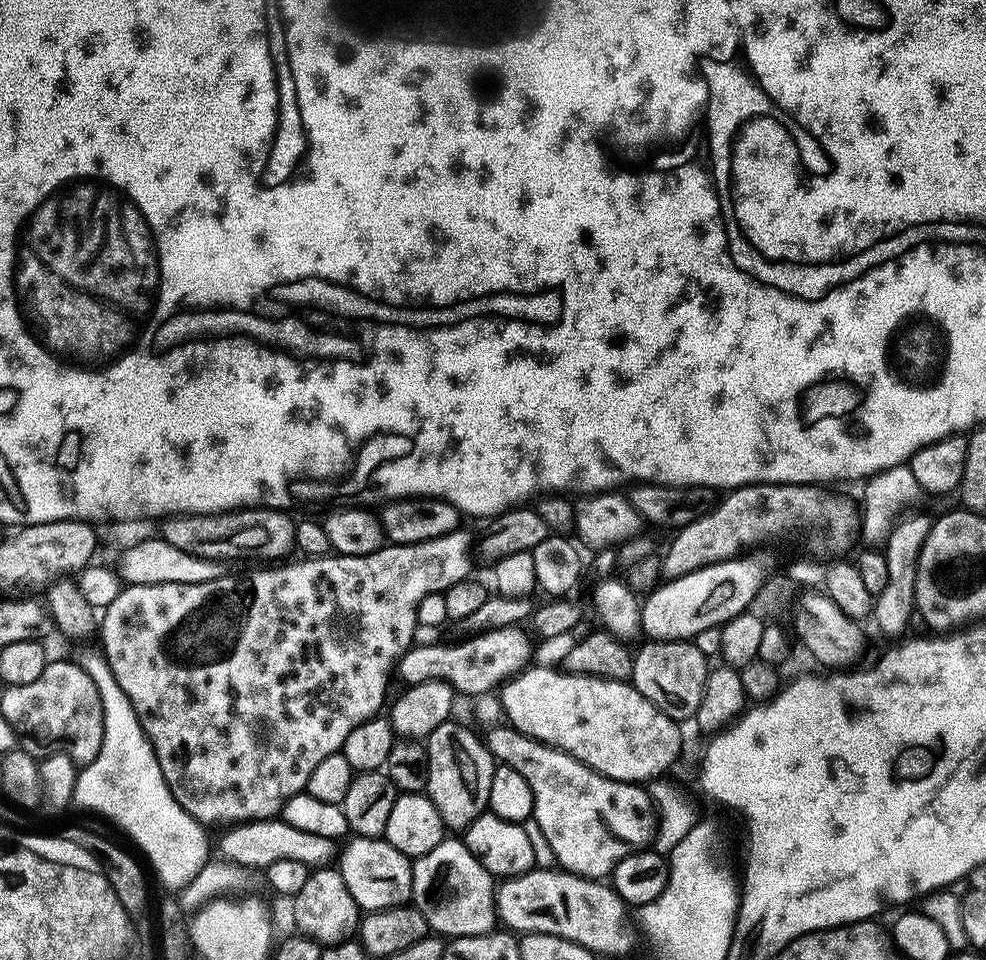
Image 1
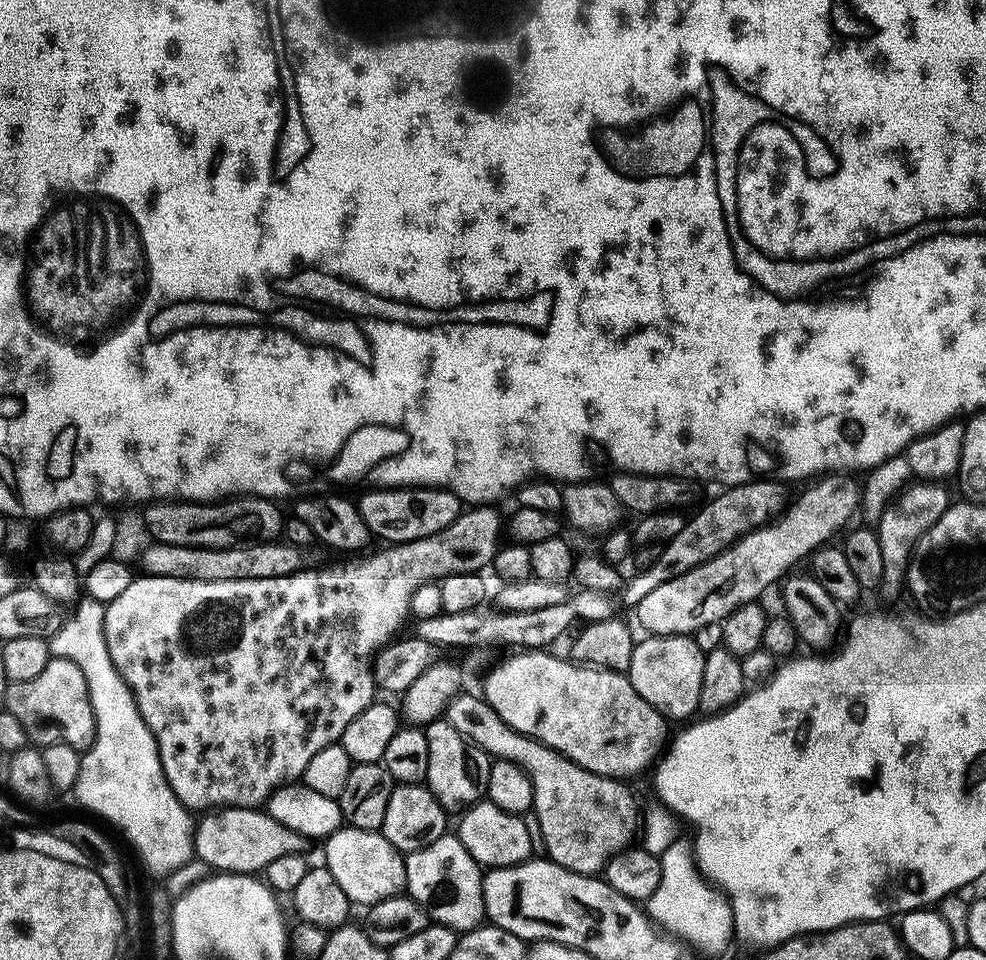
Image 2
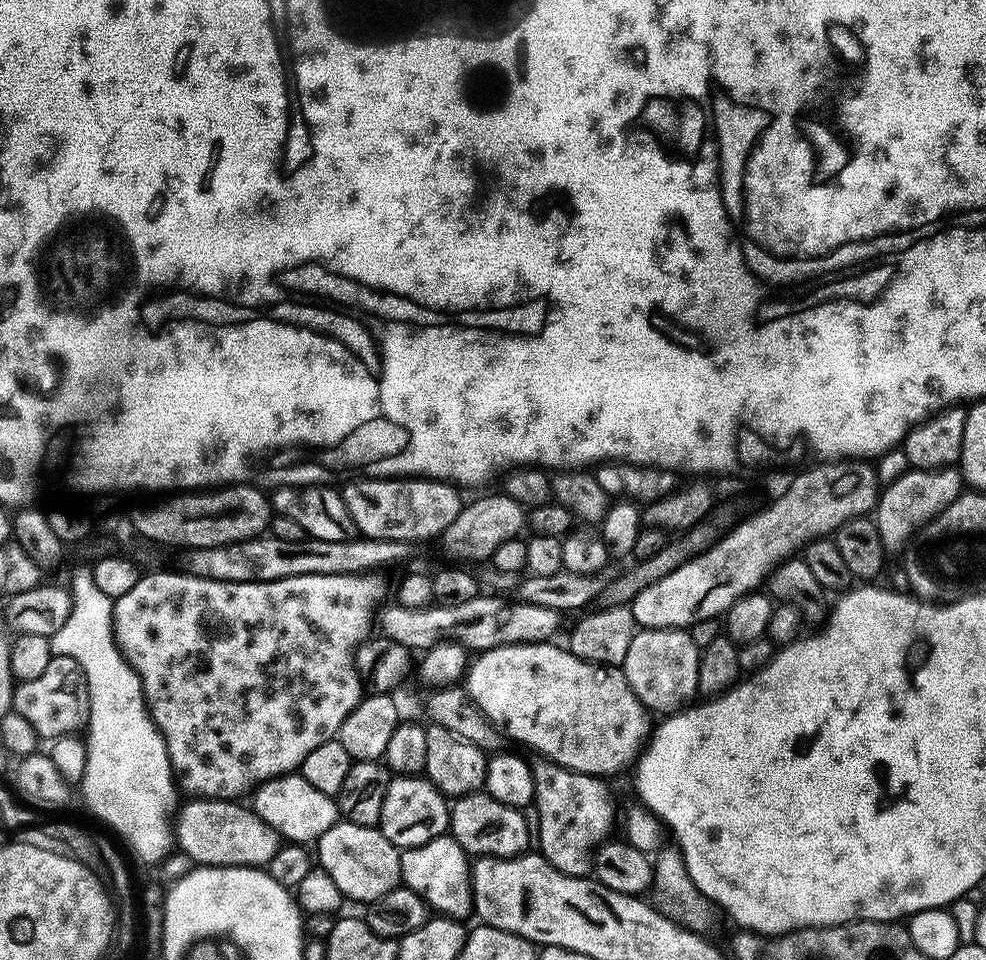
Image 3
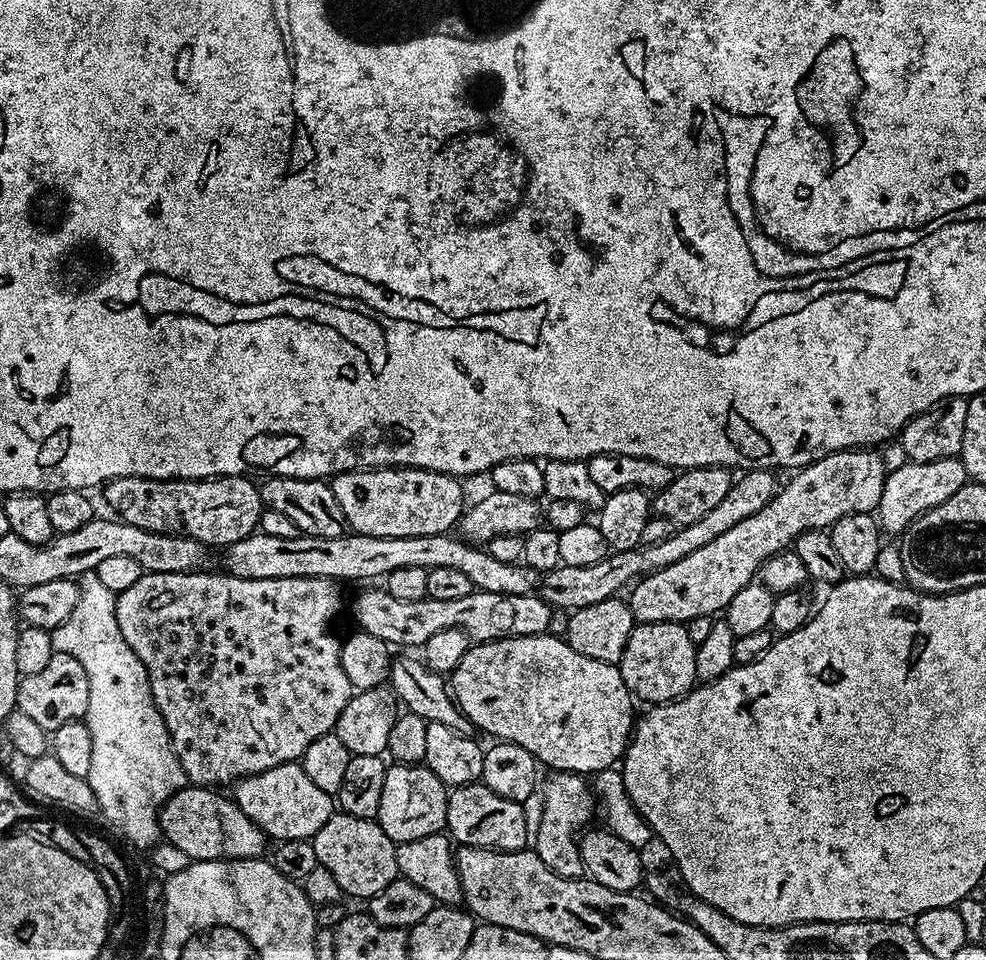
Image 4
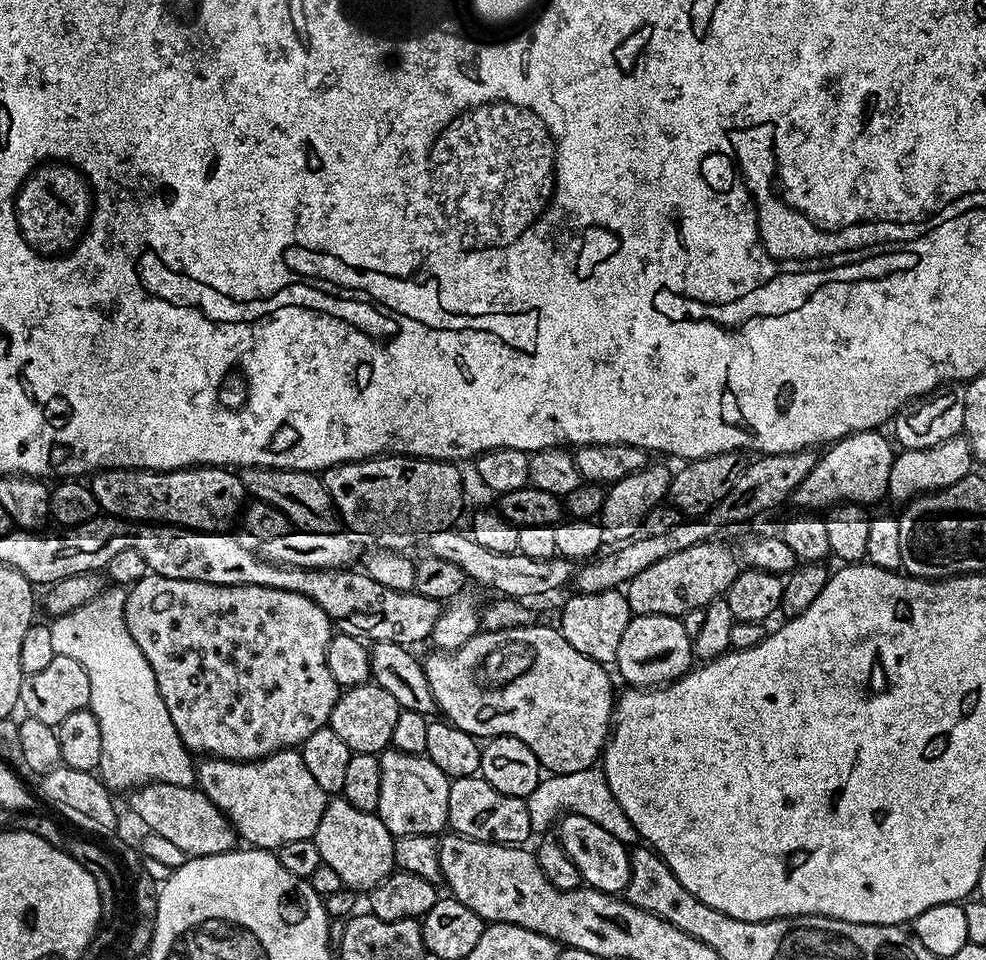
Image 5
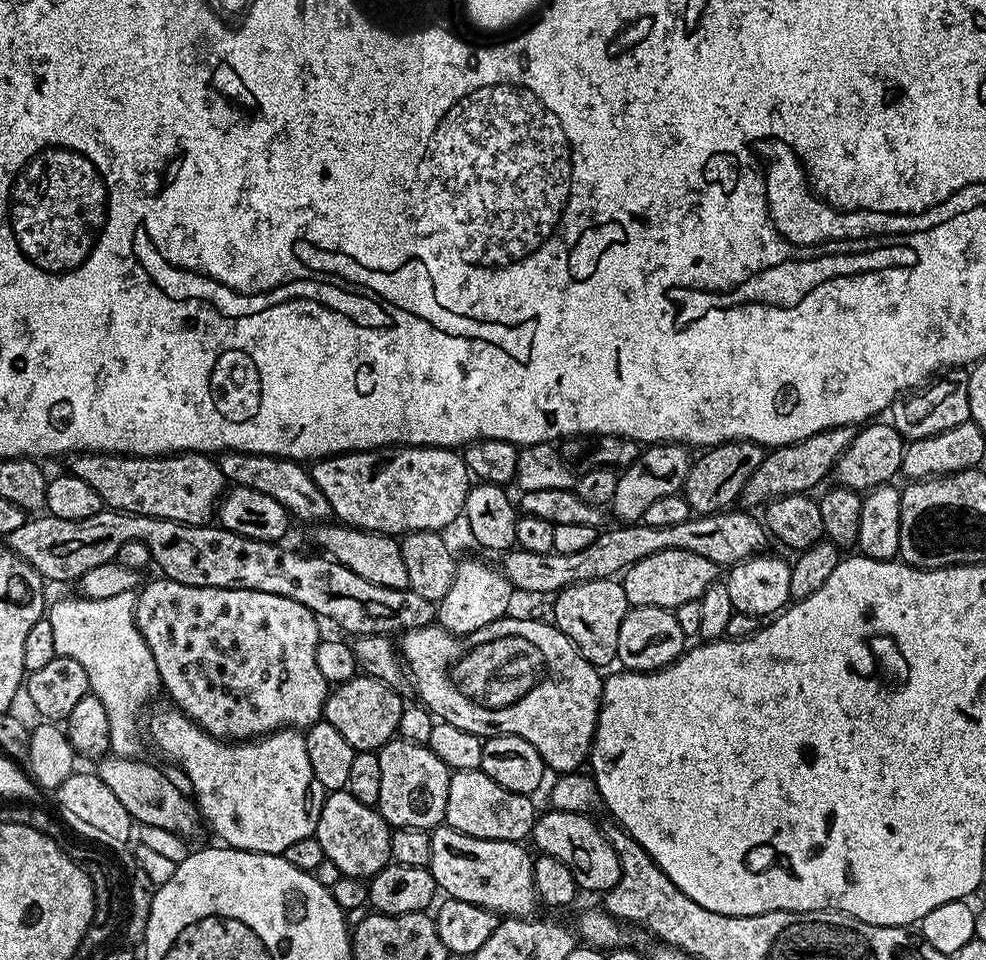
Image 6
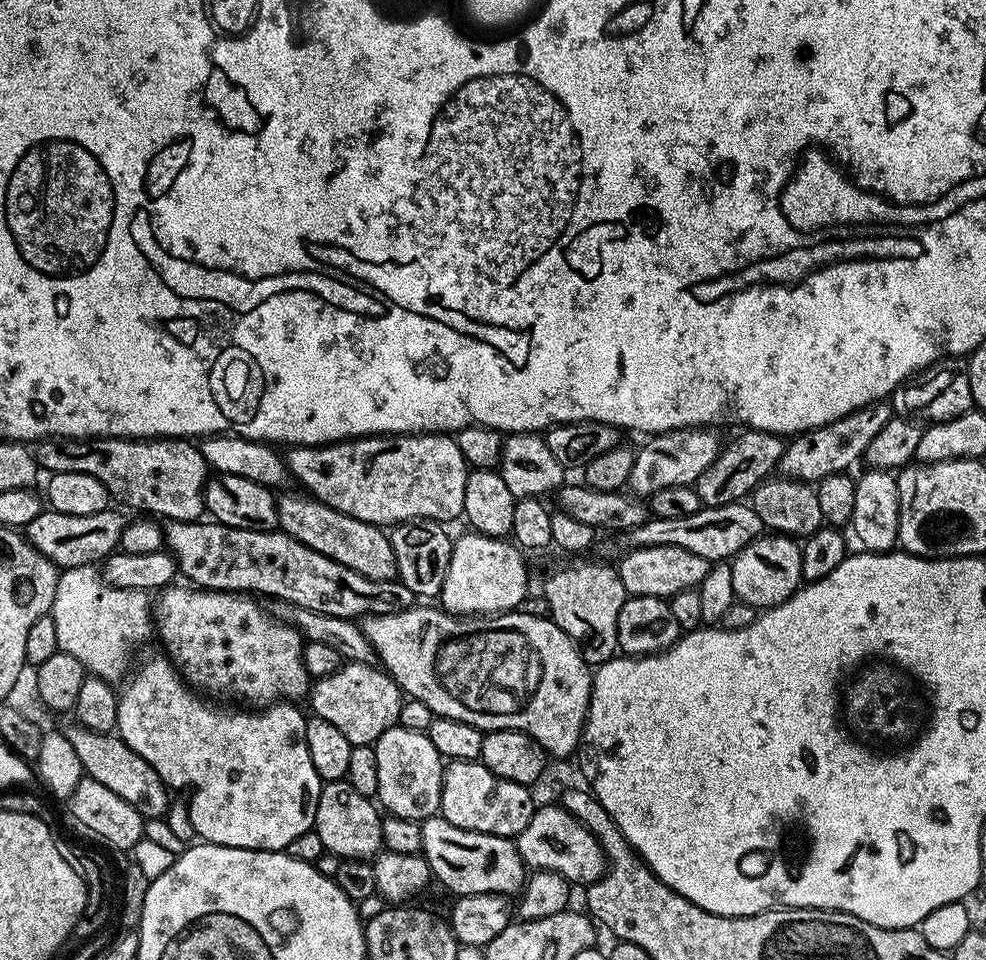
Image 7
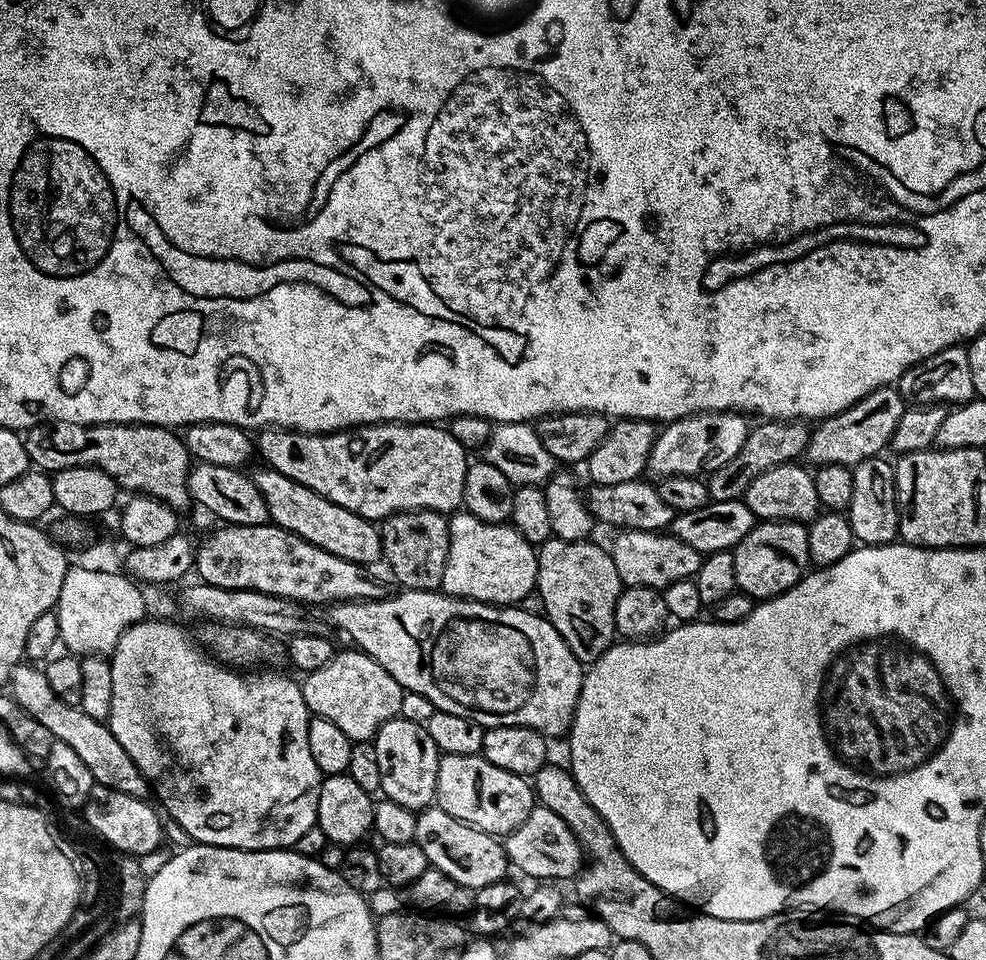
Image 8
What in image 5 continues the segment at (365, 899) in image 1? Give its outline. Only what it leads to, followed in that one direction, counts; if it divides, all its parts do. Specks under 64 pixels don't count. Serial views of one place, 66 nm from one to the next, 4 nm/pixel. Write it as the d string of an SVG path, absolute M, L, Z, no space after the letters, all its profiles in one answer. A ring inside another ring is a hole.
M342 798L325 803L314 837L322 863L338 873L341 885L356 892L371 893L396 868L396 840L375 812L363 812Z

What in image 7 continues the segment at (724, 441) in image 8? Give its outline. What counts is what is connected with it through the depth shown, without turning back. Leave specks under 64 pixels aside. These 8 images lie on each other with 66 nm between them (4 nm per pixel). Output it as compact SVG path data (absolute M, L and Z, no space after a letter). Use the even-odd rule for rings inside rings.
M679 428L673 432L657 432L651 438L645 439L648 441L641 448L635 449L636 458L630 470L627 489L638 498L649 498L666 488L695 485L697 478L701 476L703 470L706 470L706 466L710 466L710 462L714 462L714 458L718 458L721 452L722 440L714 433L712 428Z

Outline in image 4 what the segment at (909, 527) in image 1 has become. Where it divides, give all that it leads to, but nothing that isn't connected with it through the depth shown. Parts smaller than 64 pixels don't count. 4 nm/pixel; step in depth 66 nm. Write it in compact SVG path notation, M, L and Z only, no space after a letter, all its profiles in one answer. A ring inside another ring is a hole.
M959 456L938 458L938 462L909 462L898 466L898 470L888 472L882 488L881 501L874 515L885 533L903 534L919 516L929 512L934 506L942 506L946 498L958 494L964 484L969 483L968 471Z

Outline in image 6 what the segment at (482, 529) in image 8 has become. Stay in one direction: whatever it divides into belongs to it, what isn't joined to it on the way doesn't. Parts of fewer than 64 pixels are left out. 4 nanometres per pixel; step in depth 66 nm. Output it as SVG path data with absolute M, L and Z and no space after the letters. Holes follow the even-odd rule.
M461 559L456 566L456 577L446 590L446 598L436 604L436 620L439 627L446 629L459 638L468 636L474 630L486 626L491 620L501 619L512 600L514 589L511 582L504 577L503 571L491 568L480 560Z

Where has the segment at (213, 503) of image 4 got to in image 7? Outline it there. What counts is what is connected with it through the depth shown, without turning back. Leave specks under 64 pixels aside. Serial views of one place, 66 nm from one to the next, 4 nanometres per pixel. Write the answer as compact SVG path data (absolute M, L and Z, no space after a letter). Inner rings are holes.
M97 436L86 440L49 438L35 445L36 462L45 473L77 472L102 482L111 499L152 518L199 521L205 515L204 485L210 477L206 458L188 438L129 440Z

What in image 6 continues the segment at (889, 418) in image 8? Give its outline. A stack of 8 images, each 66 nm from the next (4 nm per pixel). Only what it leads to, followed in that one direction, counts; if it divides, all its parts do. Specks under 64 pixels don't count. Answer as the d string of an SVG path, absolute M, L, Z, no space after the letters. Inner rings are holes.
M849 426L846 428L831 428L822 430L805 440L799 440L793 444L781 444L780 447L771 449L765 455L762 466L754 470L750 476L750 482L742 490L740 500L743 507L748 510L756 510L761 506L767 506L772 500L783 496L802 496L811 493L811 488L819 489L824 479L829 478L836 465L836 461L850 446L855 438L857 429Z

